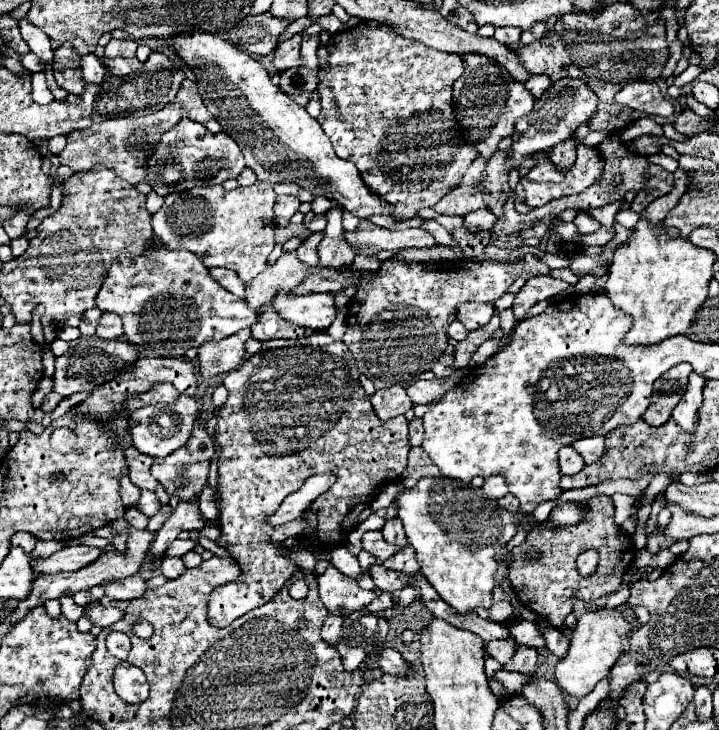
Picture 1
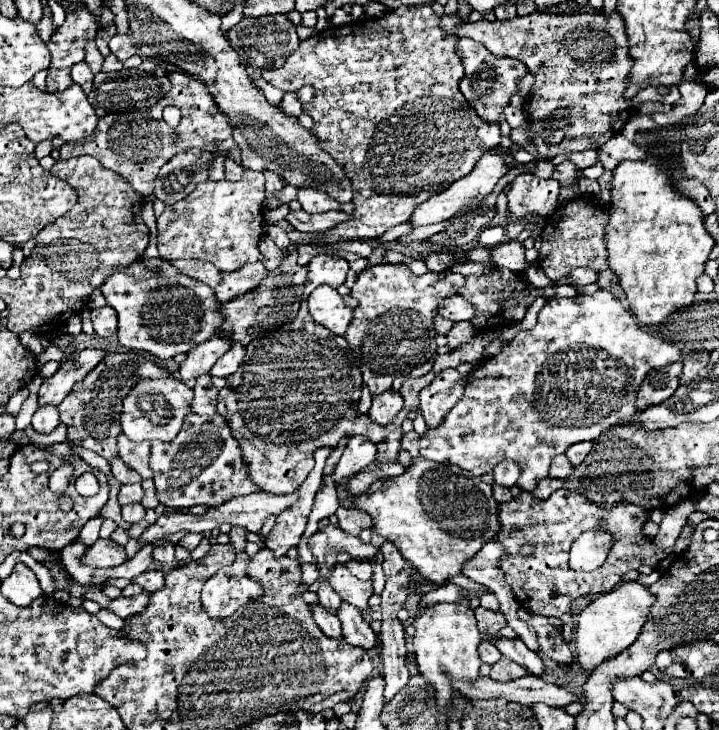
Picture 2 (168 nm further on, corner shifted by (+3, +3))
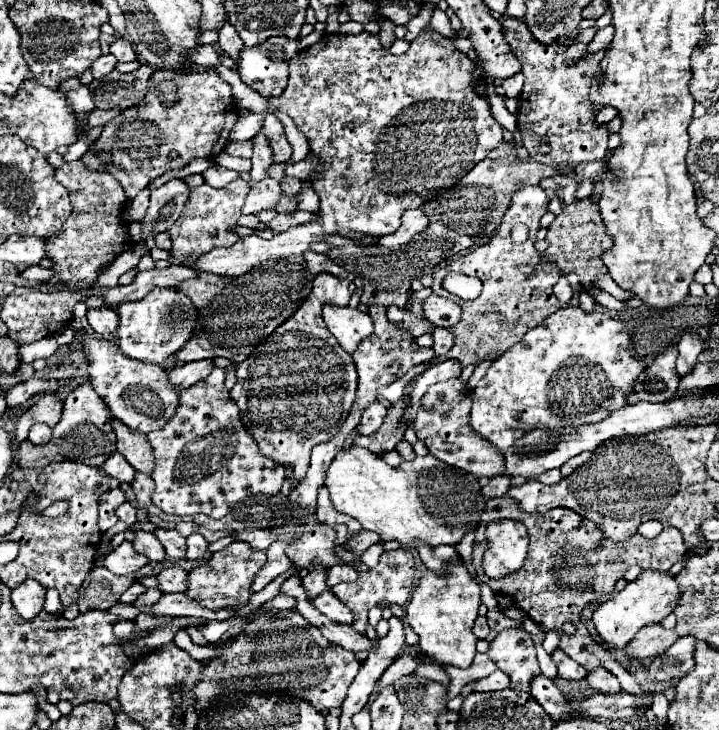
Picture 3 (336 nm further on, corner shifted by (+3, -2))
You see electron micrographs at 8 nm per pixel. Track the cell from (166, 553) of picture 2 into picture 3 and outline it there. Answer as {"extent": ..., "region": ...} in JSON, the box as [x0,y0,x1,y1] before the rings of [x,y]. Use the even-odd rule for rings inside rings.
{"extent":[134,531,166,561],"region":[[[138,531],[136,539],[134,539],[134,549],[140,555],[146,555],[150,561],[164,561],[166,559],[166,551],[154,533]]]}

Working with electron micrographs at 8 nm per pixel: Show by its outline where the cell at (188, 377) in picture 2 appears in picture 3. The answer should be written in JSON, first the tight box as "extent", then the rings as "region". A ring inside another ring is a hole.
{"extent":[168,359,214,391],"region":[[[200,359],[200,361],[192,361],[192,363],[184,363],[182,367],[180,365],[172,365],[168,369],[168,379],[170,383],[178,389],[178,391],[184,391],[188,387],[192,387],[194,383],[202,381],[204,377],[208,377],[214,369],[214,361],[210,359]]]}

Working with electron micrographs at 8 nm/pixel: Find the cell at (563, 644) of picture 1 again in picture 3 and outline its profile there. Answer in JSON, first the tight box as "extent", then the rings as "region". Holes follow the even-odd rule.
{"extent":[552,649,588,679],"region":[[[556,649],[554,653],[552,653],[552,659],[554,659],[554,663],[556,663],[556,667],[558,667],[558,677],[562,677],[562,679],[584,679],[586,675],[588,675],[588,671],[582,667],[582,665],[578,665],[576,661],[572,661],[564,651],[560,651],[560,649]]]}

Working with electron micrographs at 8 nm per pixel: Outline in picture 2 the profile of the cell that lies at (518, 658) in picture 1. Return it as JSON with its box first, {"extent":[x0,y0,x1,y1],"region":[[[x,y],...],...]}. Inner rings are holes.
{"extent":[490,658,526,682],"region":[[[500,658],[490,670],[490,678],[498,680],[498,682],[510,682],[510,680],[520,678],[520,676],[526,676],[524,670],[518,670],[516,662],[512,662],[508,658]]]}

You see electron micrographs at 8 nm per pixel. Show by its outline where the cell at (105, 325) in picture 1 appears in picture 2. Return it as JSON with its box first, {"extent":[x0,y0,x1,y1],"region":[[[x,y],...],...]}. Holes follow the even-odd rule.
{"extent":[92,306,118,336],"region":[[[110,306],[94,308],[92,310],[92,324],[94,324],[94,332],[98,336],[112,336],[116,332],[116,328],[118,328],[116,312]]]}

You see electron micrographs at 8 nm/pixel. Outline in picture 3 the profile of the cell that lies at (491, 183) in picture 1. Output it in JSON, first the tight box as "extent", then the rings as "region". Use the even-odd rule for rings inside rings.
{"extent":[378,209,430,249],"region":[[[422,209],[406,211],[406,213],[402,215],[402,225],[400,225],[400,229],[394,231],[392,235],[384,235],[384,237],[380,237],[380,239],[378,239],[378,245],[388,247],[388,249],[392,249],[392,247],[400,247],[400,245],[408,243],[414,235],[422,233],[428,225],[430,225],[430,219],[428,219],[428,215],[424,215]]]}

